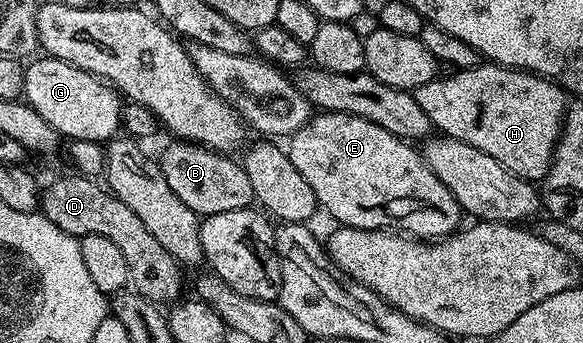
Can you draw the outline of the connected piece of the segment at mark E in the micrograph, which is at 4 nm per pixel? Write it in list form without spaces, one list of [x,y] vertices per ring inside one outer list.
[[[316,112],[307,124],[291,134],[286,150],[293,167],[297,167],[305,183],[313,187],[316,202],[329,210],[340,226],[398,231],[416,239],[442,239],[460,228],[461,210],[457,199],[453,199],[449,187],[433,175],[422,152],[410,140],[385,131],[385,127],[377,123],[369,123],[369,119],[348,113]]]

